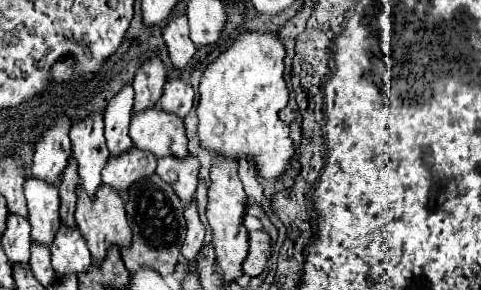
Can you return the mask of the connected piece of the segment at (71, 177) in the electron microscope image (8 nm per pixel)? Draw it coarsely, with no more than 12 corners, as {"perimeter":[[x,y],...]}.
{"perimeter":[[75,159],[67,163],[57,185],[61,221],[75,225],[79,175]]}

